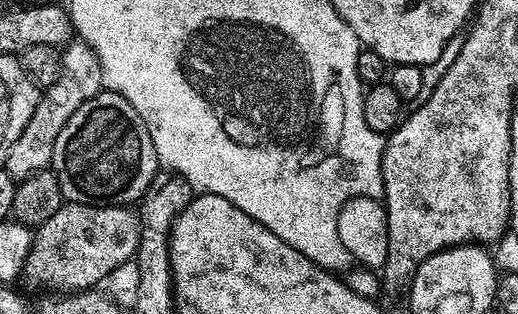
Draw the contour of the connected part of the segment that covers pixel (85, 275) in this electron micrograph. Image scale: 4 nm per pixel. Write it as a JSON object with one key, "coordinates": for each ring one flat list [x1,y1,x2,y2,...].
{"coordinates":[[65,202,58,214,35,229,22,280,32,288,60,292,56,294,89,291,107,281,114,266,135,257,139,237,138,216,131,207]]}

